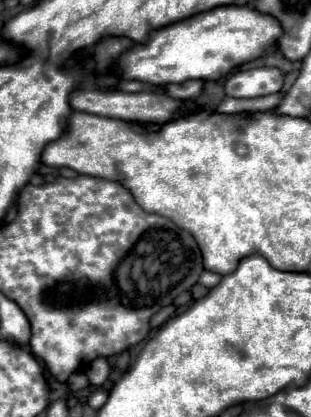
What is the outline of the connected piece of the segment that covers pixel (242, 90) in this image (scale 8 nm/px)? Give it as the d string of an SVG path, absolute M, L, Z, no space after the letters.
M252 68L236 70L226 78L226 94L232 98L258 98L280 92L284 86L284 74L278 68Z

